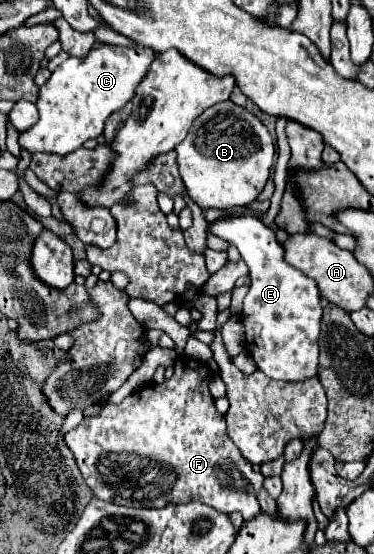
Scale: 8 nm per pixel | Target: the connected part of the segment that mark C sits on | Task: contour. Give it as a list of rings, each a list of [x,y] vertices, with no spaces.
[[[98,44],[84,58],[68,58],[58,66],[50,80],[40,86],[38,112],[40,120],[36,128],[20,134],[20,146],[34,152],[68,154],[80,148],[86,140],[98,138],[104,130],[104,122],[110,114],[122,110],[136,94],[138,84],[144,80],[156,54],[146,46],[126,48],[124,54],[116,54],[116,46]]]

